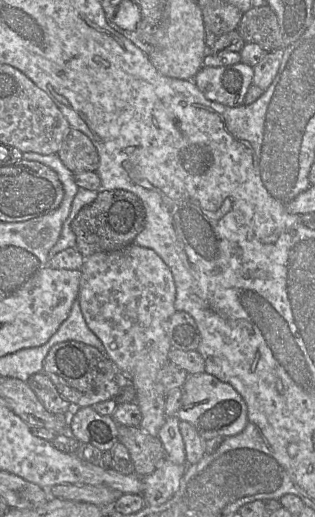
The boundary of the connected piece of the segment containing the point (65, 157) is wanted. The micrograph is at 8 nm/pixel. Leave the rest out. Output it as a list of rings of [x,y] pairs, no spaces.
[[[71,128],[63,139],[57,156],[73,173],[96,172],[99,166],[99,155],[94,144],[75,128]]]

